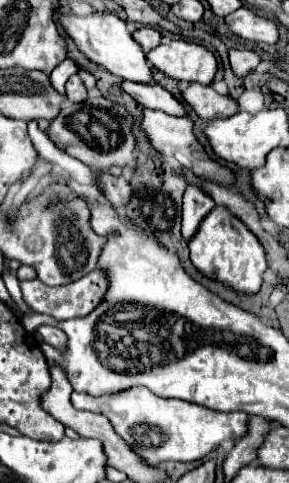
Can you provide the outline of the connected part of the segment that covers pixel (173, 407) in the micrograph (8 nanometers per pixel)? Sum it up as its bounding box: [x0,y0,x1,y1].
[71,387,247,465]

